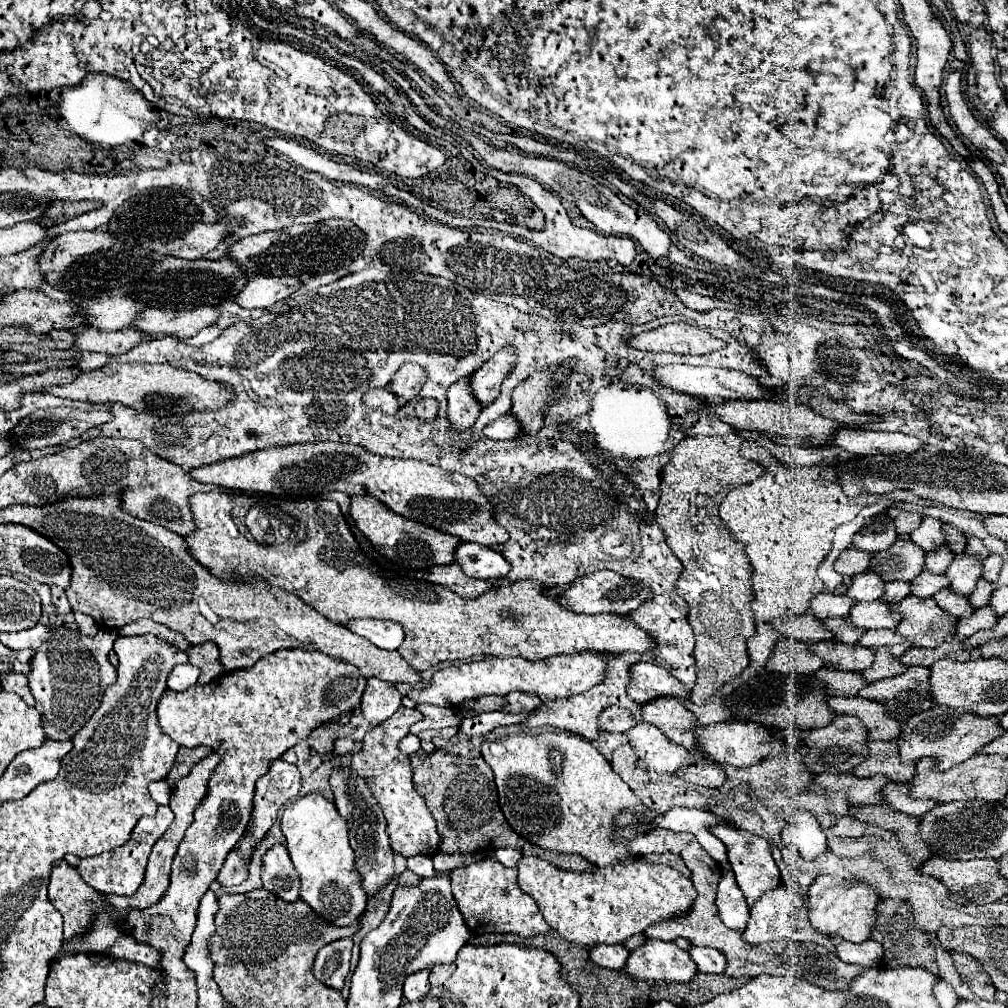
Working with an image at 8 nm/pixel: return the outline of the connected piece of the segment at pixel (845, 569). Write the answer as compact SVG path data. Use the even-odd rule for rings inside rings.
M847 548L835 560L835 572L851 578L851 576L855 576L859 572L865 572L869 568L869 562L871 562L871 554L855 550L855 548Z

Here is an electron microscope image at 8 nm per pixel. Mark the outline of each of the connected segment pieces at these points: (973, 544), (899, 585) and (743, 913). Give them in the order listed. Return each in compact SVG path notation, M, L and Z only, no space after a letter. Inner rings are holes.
M967 538L967 546L965 546L965 554L971 554L979 560L985 560L989 556L989 550L983 546L983 542L979 538Z
M891 582L891 584L885 584L885 594L883 594L881 600L897 604L905 596L909 596L909 584L905 584L905 582Z
M731 870L725 872L725 876L721 878L717 886L717 906L723 918L723 924L727 928L735 928L735 930L745 928L749 920L749 908L747 908L743 892L739 890L735 882L735 874Z

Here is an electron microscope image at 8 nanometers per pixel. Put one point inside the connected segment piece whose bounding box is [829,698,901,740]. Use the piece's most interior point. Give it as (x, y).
(879, 726)

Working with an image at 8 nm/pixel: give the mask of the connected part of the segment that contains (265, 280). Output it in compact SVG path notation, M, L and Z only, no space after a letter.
M255 276L235 296L235 304L241 308L269 308L295 292L299 284L293 276Z

